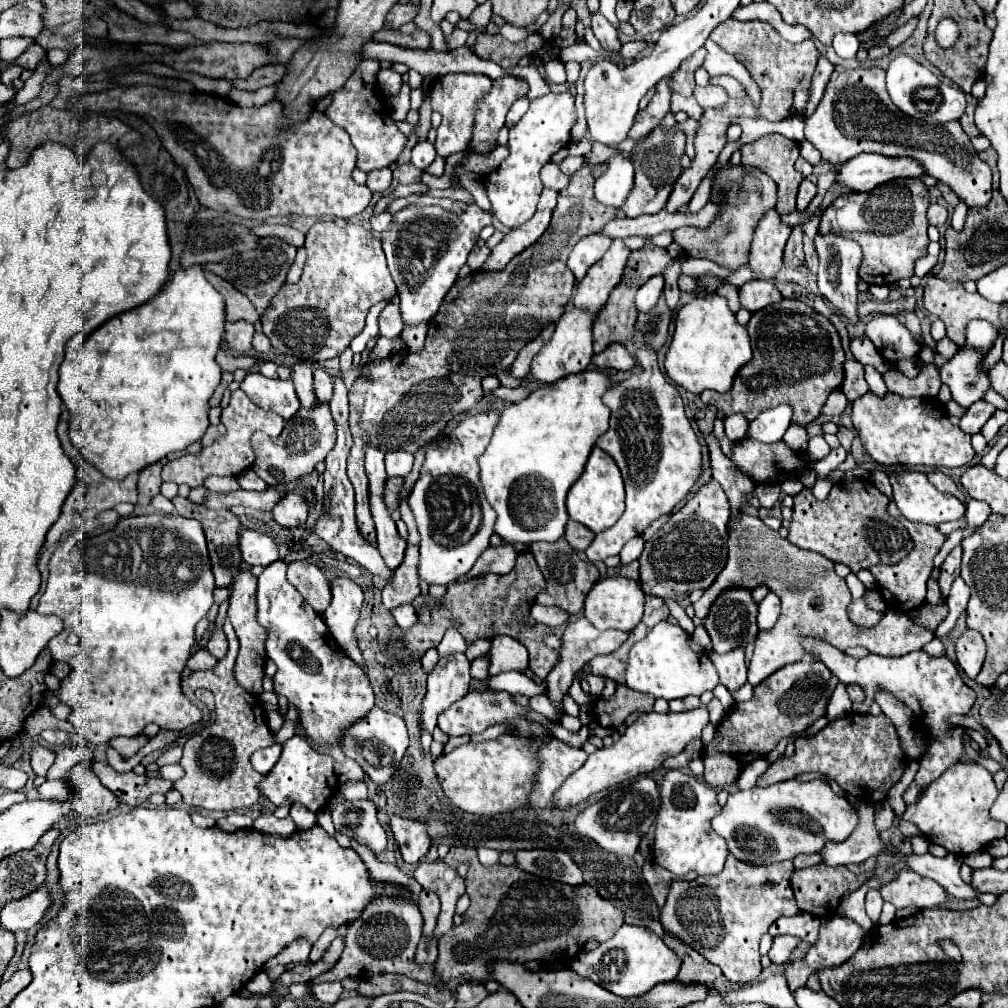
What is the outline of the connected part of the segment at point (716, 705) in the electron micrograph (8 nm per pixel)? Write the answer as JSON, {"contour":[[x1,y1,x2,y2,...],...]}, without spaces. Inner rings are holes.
{"contour":[[712,698,712,702,708,704,708,710,710,710,710,720,714,722,714,726,718,726,720,718,726,714,724,708,722,708,722,704,720,704,720,700,718,698]]}

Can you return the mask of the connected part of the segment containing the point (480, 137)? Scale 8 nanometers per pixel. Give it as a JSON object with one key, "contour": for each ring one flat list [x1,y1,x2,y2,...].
{"contour":[[512,76,494,80,492,92,480,100,480,112,476,112,476,132,472,138,472,148,476,152,488,154,496,148,496,138,500,128,504,126,506,112,512,102,528,92,526,80,516,80]]}

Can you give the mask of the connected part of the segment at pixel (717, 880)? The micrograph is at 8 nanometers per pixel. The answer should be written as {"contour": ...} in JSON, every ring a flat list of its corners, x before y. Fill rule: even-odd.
{"contour":[[734,856,726,858,726,866,720,874,716,876,698,876,692,882,684,880,674,880,668,892,668,906,664,904,662,908,662,928,664,932,676,936,696,952,700,952,708,962,716,964,722,968,722,974,734,982,734,984,750,984,754,982,760,972,760,938,768,932,770,924,776,922,780,916,794,916,794,892,790,886,790,878,794,874,794,864,792,860,776,862,770,866,752,866,736,860]]}

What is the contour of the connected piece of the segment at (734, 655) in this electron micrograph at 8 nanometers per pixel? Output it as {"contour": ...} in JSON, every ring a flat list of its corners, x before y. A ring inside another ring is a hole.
{"contour":[[736,648,736,652,728,652,728,654,716,654,710,652,708,656,712,656,712,662,718,668,720,674,720,682,730,690,736,692,738,688,742,688,746,684,746,664,744,664,744,648]]}

